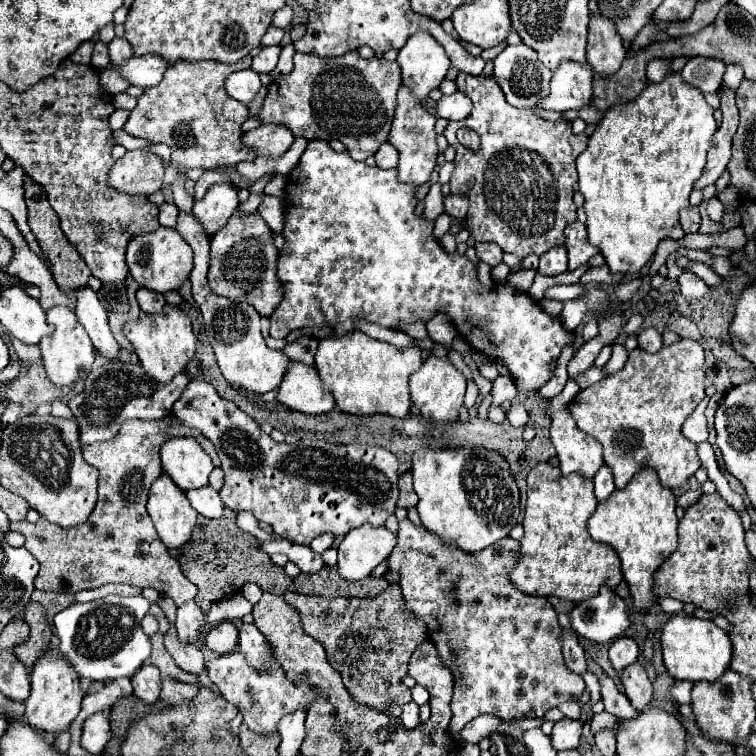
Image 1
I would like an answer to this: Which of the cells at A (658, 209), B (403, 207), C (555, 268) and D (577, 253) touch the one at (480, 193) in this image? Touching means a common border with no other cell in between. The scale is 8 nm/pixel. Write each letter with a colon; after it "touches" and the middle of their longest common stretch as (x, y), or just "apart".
A: touches (577, 157)
B: apart
C: touches (551, 248)
D: touches (564, 231)

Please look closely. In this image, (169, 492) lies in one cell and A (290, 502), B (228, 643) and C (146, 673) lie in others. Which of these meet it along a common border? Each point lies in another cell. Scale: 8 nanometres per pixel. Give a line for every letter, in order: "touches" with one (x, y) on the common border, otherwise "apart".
A: apart
B: apart
C: apart

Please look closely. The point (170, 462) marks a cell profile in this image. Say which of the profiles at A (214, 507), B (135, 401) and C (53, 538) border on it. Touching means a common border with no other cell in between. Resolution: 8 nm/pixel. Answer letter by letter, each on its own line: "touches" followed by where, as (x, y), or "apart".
A: touches (197, 488)
B: apart
C: touches (190, 437)

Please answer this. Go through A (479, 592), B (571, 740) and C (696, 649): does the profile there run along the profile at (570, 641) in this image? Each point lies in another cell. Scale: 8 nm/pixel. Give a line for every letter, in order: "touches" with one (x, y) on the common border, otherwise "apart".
A: touches (563, 657)
B: apart
C: apart

